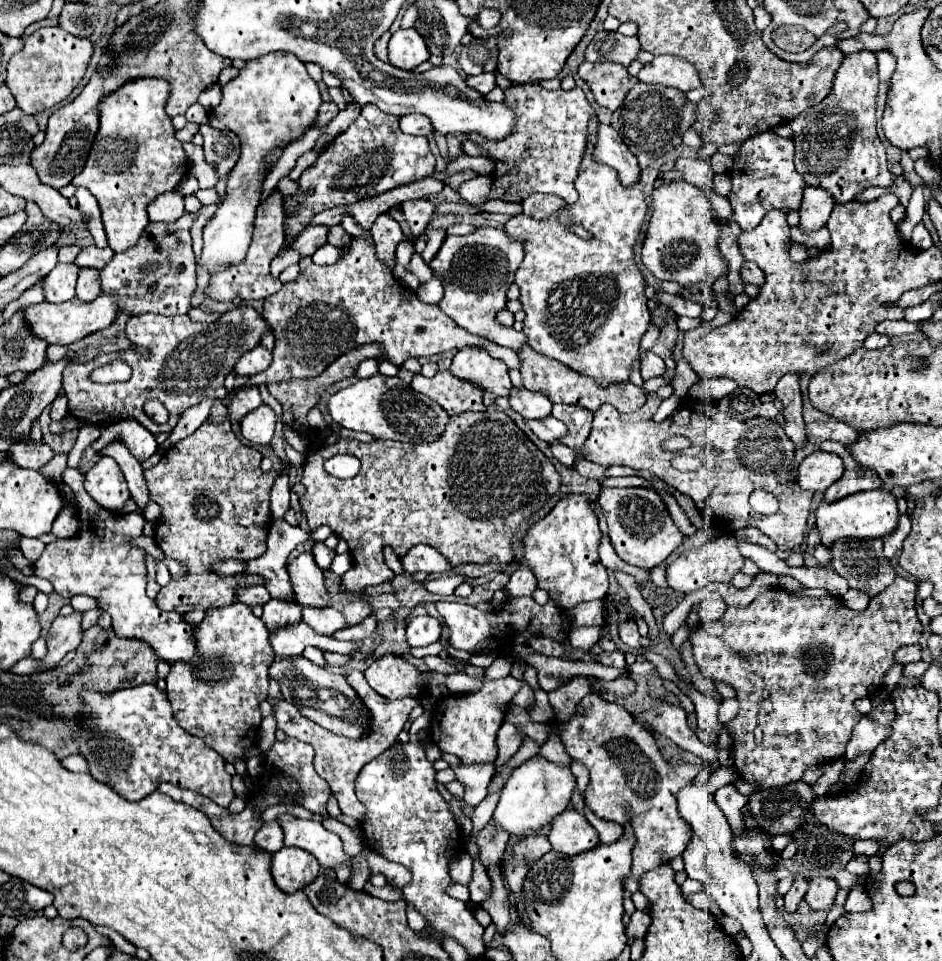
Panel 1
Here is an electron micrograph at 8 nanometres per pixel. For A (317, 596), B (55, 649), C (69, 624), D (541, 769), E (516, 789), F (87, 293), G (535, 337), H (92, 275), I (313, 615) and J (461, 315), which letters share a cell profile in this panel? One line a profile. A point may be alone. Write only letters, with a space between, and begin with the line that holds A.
A
B C
D E
F H
G
I
J

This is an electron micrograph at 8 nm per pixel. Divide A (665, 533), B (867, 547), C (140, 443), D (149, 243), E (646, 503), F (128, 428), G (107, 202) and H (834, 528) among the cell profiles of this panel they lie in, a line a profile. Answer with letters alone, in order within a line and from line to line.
A E
B
C F
D
G
H

